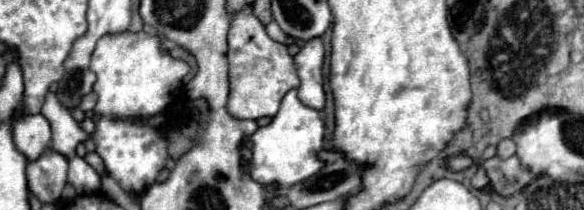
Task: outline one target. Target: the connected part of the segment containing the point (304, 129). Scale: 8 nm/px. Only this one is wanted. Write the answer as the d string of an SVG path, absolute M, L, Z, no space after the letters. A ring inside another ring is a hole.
M289 91L279 107L279 113L267 127L259 127L255 135L251 135L251 151L253 159L247 167L251 177L259 183L277 181L281 187L293 187L313 173L319 173L325 167L325 161L319 159L319 151L323 149L325 123L319 111L303 105L297 97L297 91Z

